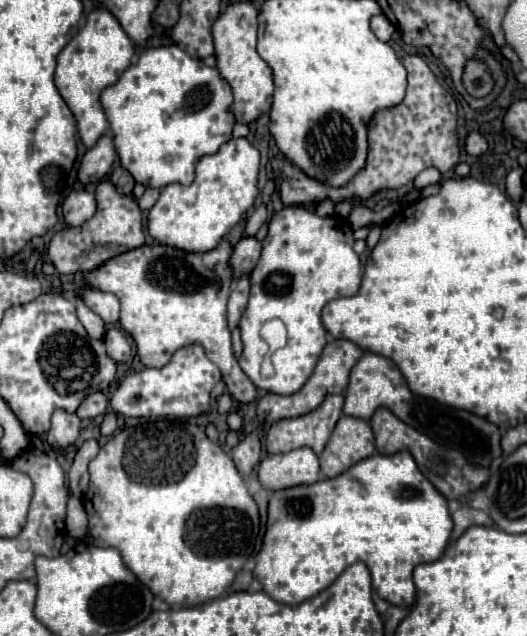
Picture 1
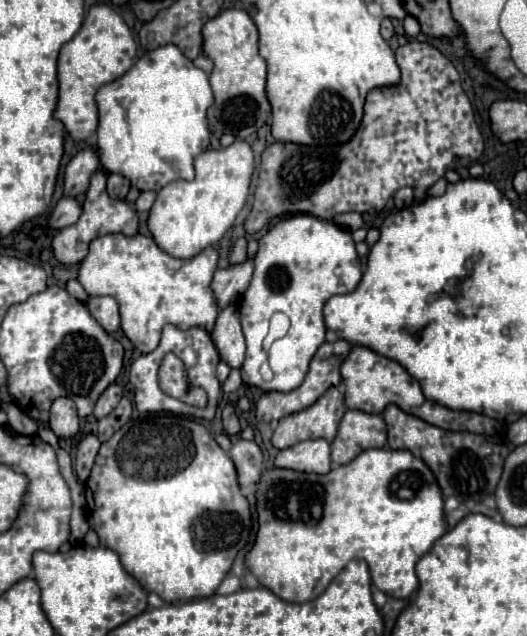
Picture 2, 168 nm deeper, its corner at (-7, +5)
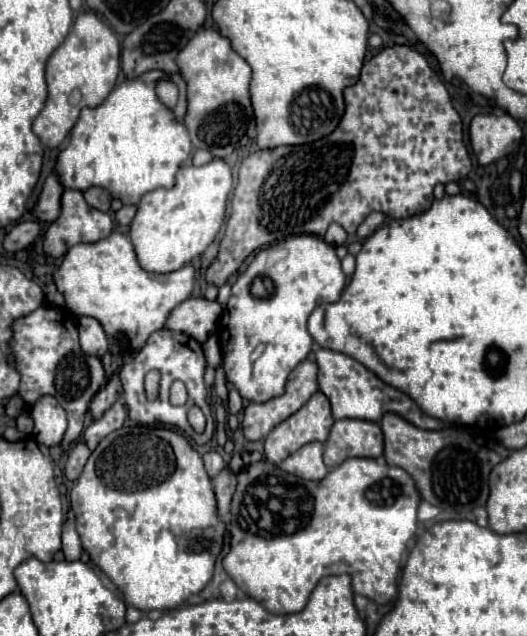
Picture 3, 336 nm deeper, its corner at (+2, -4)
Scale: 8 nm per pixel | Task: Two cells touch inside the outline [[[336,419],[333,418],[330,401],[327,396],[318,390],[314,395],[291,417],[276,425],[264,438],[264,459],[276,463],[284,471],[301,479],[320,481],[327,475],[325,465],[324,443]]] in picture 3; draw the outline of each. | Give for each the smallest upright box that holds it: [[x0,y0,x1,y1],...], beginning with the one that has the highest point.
[[264,390,336,464],[278,443,328,481]]

